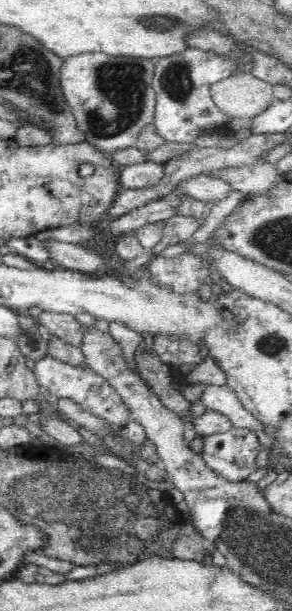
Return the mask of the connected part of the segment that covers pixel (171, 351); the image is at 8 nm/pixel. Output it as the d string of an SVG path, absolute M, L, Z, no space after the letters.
M165 337L153 338L153 350L156 356L165 364L179 366L182 364L198 365L203 356L198 348L186 340L165 339Z

